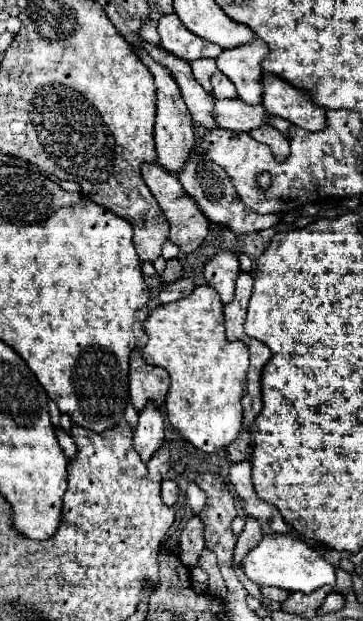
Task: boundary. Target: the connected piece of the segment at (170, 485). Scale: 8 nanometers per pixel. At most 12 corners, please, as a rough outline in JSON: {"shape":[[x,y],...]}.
{"shape":[[174,480],[162,482],[162,500],[172,506],[178,500],[178,486]]}

